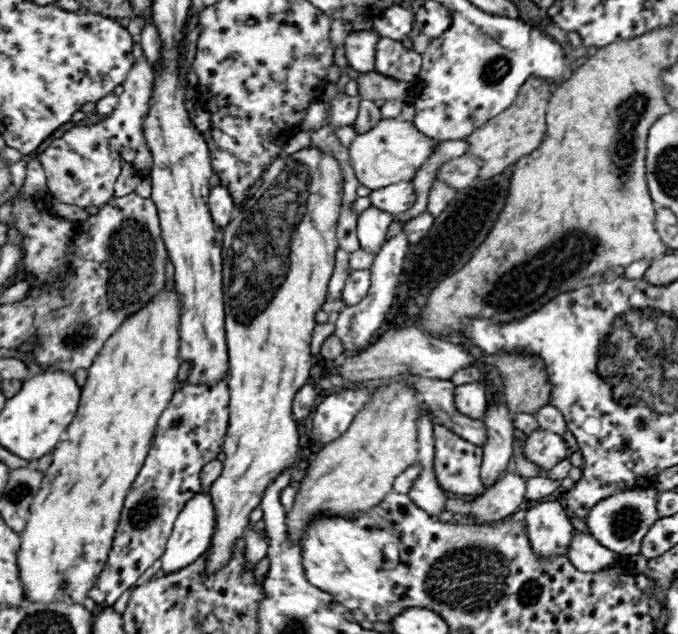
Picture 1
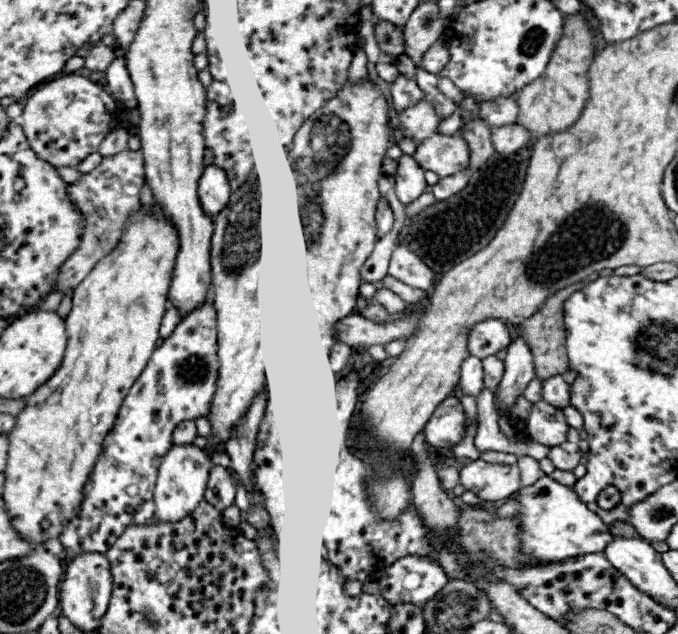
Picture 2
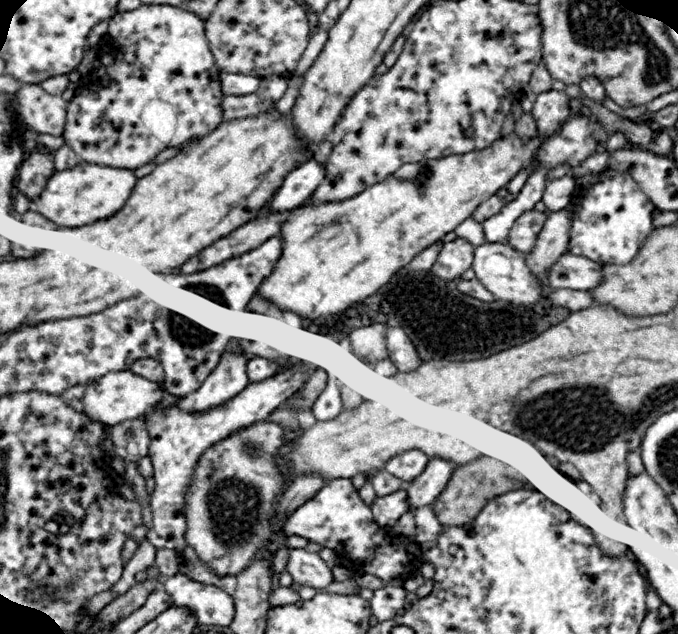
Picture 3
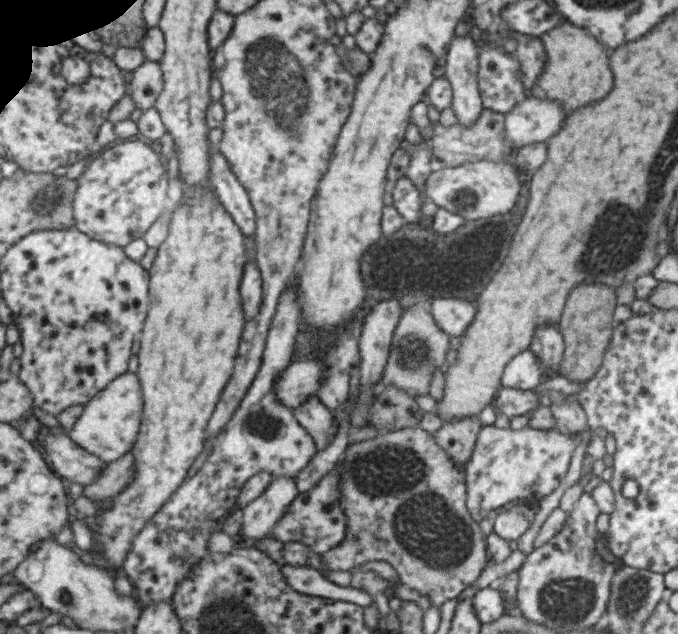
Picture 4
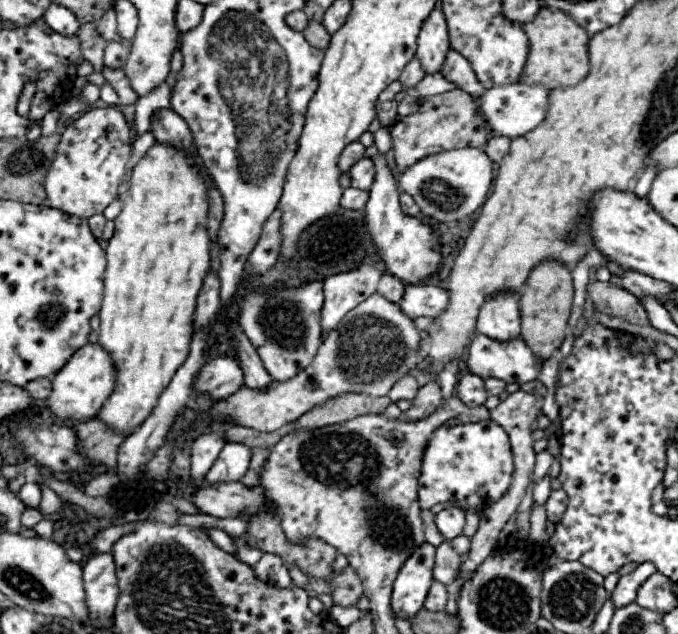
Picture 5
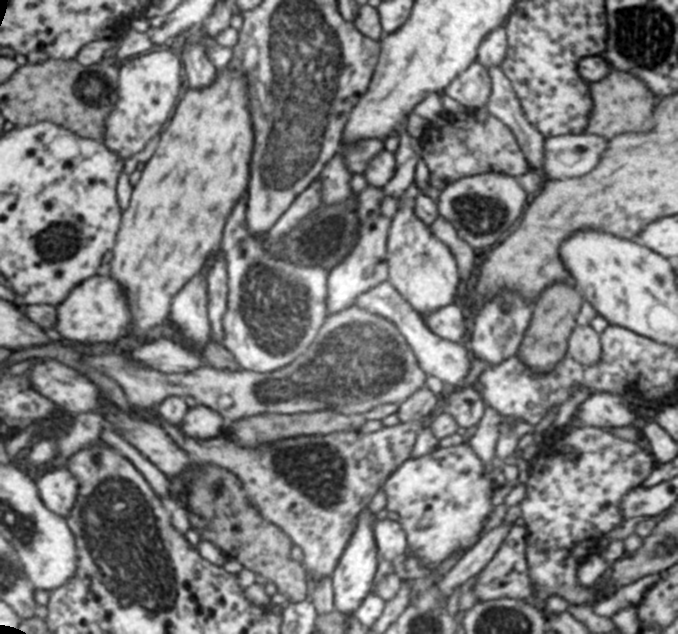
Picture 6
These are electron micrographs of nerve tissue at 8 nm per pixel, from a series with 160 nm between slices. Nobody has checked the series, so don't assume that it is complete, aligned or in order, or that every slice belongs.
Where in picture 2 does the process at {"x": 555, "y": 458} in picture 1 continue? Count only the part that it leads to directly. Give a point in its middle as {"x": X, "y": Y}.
{"x": 546, "y": 426}

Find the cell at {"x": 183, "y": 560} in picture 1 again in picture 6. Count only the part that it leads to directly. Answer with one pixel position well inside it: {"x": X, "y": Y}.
{"x": 203, "y": 422}

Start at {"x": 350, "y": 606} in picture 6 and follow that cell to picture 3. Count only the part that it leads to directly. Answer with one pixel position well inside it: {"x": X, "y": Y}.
{"x": 170, "y": 633}

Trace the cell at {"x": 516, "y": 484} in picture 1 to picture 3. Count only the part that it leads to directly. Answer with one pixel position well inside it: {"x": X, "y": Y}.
{"x": 307, "y": 568}

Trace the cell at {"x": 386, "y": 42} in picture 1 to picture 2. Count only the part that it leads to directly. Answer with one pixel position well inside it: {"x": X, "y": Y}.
{"x": 427, "y": 26}

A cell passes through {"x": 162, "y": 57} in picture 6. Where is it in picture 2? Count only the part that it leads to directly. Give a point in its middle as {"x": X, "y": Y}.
{"x": 66, "y": 120}

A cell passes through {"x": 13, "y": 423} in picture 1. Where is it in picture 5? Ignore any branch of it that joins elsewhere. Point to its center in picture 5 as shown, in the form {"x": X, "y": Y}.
{"x": 80, "y": 392}

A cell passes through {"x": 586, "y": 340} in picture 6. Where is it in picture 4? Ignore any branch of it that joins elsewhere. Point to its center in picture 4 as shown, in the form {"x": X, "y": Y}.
{"x": 664, "y": 297}

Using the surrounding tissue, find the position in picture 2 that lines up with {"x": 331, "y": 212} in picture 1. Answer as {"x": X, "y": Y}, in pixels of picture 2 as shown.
{"x": 369, "y": 177}

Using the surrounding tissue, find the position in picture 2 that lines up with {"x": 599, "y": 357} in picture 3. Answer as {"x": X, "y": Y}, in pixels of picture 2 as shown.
{"x": 578, "y": 165}

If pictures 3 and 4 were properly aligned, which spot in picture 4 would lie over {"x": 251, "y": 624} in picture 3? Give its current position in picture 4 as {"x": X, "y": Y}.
{"x": 517, "y": 597}

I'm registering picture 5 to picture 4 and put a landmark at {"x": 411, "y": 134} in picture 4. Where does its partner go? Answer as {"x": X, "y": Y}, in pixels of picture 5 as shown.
{"x": 377, "y": 121}

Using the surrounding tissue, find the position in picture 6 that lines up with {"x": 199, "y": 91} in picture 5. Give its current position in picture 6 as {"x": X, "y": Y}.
{"x": 251, "y": 66}

